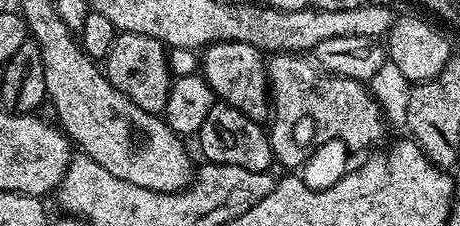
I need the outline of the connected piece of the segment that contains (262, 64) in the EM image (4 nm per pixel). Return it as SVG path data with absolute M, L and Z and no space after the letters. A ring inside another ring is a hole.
M214 42L201 51L200 73L214 90L215 99L244 112L254 122L265 123L272 113L268 62L263 51L243 42Z

